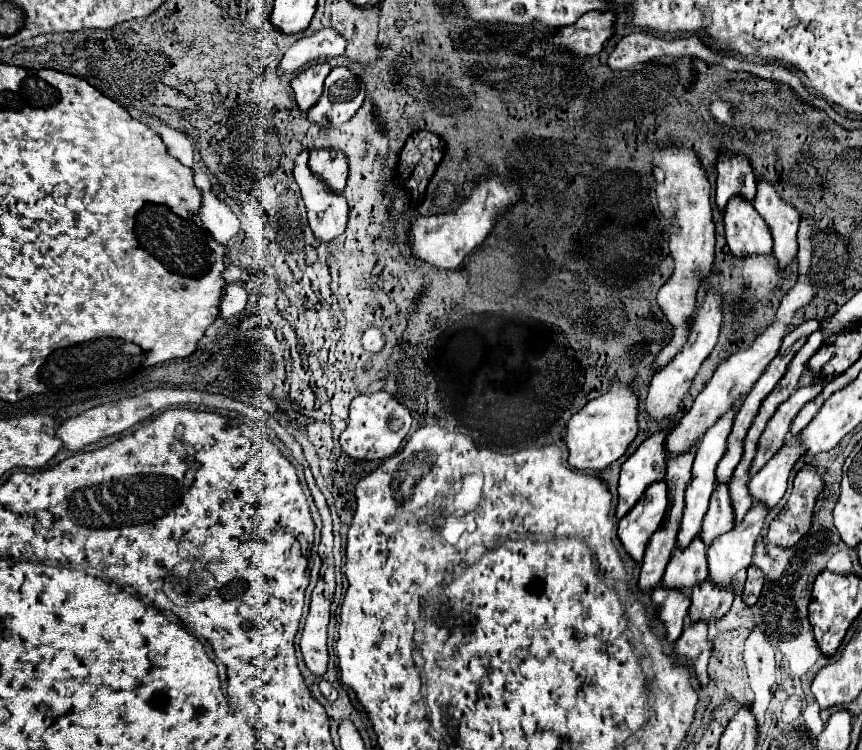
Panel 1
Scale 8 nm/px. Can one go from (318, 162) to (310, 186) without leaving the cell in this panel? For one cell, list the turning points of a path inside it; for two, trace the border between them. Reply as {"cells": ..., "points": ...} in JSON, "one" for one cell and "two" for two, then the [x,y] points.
{"cells":"two","points":[[309,151],[309,168],[315,174],[318,174],[327,183],[327,186],[331,188],[331,190],[334,190],[335,192],[343,191]]}

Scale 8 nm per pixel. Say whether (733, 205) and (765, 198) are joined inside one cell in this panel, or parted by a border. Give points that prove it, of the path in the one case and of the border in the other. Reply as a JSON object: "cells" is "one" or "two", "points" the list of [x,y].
{"cells":"two","points":[[752,201],[755,210],[757,210],[757,212],[762,216],[762,219],[765,220],[767,226],[769,226],[770,228],[774,240],[773,253]]}

